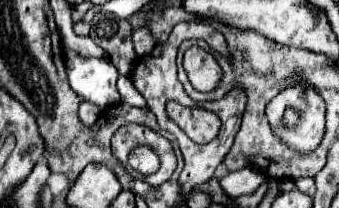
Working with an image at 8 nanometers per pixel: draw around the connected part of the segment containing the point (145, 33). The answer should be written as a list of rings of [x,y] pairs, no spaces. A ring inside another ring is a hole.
[[[140,27],[132,33],[132,39],[134,39],[134,47],[136,47],[136,53],[142,57],[146,53],[150,53],[154,47],[156,47],[156,41],[152,37],[152,33],[148,31],[148,27]]]

